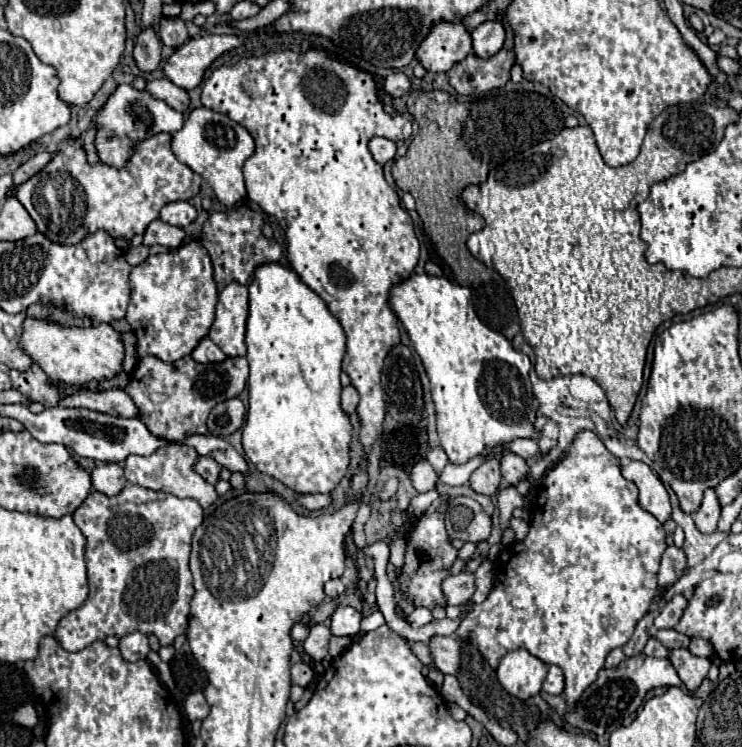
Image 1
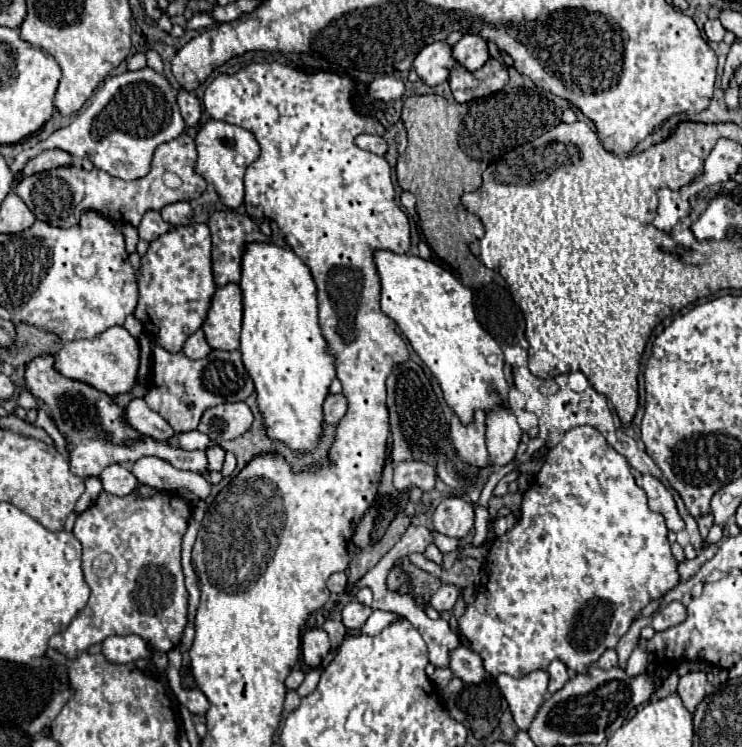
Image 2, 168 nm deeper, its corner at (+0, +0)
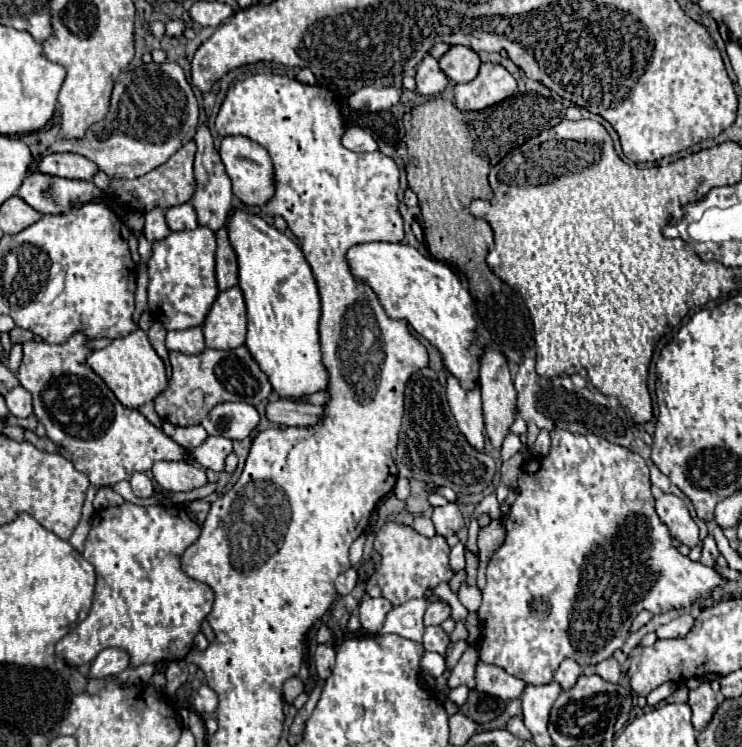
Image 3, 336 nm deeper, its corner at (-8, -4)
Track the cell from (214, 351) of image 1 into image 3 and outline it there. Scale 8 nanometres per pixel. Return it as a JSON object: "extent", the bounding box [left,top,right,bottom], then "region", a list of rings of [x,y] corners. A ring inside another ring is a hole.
{"extent":[167,327,205,355],"region":[[[201,327],[185,329],[185,331],[169,331],[167,333],[167,349],[169,351],[179,351],[185,355],[199,355],[203,353],[205,347],[205,337]]]}

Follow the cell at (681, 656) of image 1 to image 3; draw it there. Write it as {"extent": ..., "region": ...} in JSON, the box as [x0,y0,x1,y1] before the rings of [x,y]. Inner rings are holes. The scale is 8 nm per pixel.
{"extent":[687,681,717,731],"region":[[[705,681],[697,689],[689,691],[689,701],[687,703],[689,703],[691,711],[693,711],[693,727],[695,727],[695,731],[701,731],[709,723],[713,711],[717,709],[715,691]]]}

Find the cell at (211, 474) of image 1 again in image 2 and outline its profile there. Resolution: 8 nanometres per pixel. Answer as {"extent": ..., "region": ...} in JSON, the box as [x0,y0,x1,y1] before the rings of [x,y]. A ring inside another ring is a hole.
{"extent":[23,355,207,479],"region":[[[39,355],[39,357],[31,359],[25,367],[23,379],[25,379],[25,385],[31,391],[31,395],[45,407],[45,411],[49,411],[53,425],[65,437],[67,451],[69,451],[69,471],[73,471],[73,475],[77,475],[81,479],[99,477],[101,471],[113,463],[137,461],[147,455],[165,459],[177,469],[195,471],[195,473],[207,471],[207,457],[203,451],[185,451],[181,447],[173,447],[171,443],[155,441],[149,435],[145,437],[143,433],[133,431],[133,427],[129,427],[129,423],[125,423],[123,409],[117,407],[115,401],[107,393],[97,391],[95,387],[91,387],[83,381],[63,377],[55,369],[53,355]],[[95,429],[107,431],[107,439],[103,439],[103,431],[95,431]],[[129,439],[137,439],[137,443],[133,443],[133,447],[125,447],[125,443]]]}

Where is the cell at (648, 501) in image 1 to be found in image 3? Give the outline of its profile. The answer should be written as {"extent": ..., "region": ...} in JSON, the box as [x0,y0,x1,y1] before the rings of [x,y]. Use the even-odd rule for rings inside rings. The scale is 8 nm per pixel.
{"extent":[655,493,699,547],"region":[[[663,493],[655,499],[655,511],[669,527],[673,539],[687,547],[695,547],[699,543],[699,527],[695,525],[687,511],[687,505],[679,497],[675,497],[673,493]]]}

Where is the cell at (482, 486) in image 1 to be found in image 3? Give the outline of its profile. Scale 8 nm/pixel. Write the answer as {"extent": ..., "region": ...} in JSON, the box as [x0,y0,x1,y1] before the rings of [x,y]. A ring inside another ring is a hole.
{"extent":[447,375,485,449],"region":[[[447,375],[447,401],[453,417],[457,419],[459,431],[467,437],[467,441],[477,449],[485,449],[485,425],[481,411],[481,393],[479,389],[463,391],[453,375]]]}

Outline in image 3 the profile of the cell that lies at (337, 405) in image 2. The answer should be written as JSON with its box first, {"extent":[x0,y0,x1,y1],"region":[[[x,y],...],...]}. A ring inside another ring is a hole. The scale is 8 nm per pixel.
{"extent":[265,399,325,427],"region":[[[287,399],[271,401],[265,409],[267,419],[285,427],[315,427],[325,419],[325,405],[295,403]]]}

